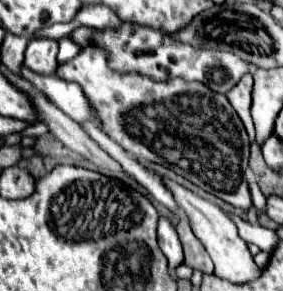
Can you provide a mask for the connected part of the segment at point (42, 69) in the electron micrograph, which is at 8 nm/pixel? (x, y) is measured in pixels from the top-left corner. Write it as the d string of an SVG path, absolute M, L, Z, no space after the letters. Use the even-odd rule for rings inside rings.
M32 39L26 49L24 65L38 75L54 75L58 69L56 53L58 53L58 41Z

